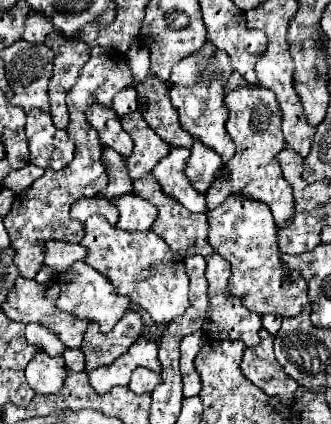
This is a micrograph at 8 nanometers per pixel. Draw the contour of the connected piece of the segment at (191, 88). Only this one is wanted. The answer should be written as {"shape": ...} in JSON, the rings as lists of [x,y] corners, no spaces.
{"shape":[[[206,42],[204,48],[200,48],[200,52],[194,52],[192,56],[176,64],[170,76],[170,82],[172,82],[170,100],[172,100],[172,106],[178,110],[182,128],[190,136],[200,140],[204,146],[212,148],[222,158],[224,166],[234,156],[234,142],[230,140],[224,128],[228,112],[224,108],[224,90],[222,90],[232,72],[234,68],[230,64],[230,58],[224,52],[212,48],[210,42]]]}

